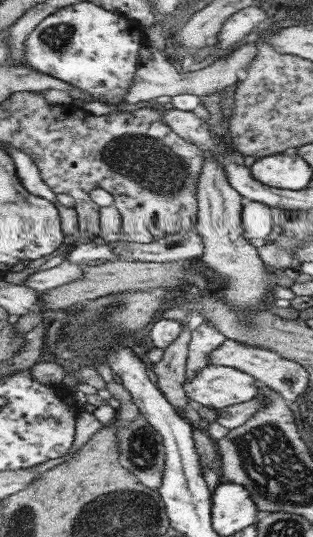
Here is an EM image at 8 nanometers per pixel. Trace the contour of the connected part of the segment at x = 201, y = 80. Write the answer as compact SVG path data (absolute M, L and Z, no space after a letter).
M257 42L245 43L231 51L228 55L217 59L208 67L204 67L197 71L190 71L178 68L167 58L167 51L149 46L141 60L141 65L138 66L138 74L134 78L134 85L129 88L123 101L128 104L139 104L159 95L173 97L181 94L193 94L195 96L215 95L223 93L225 88L232 88L237 85L243 78L244 71L249 69L252 62L258 55Z

